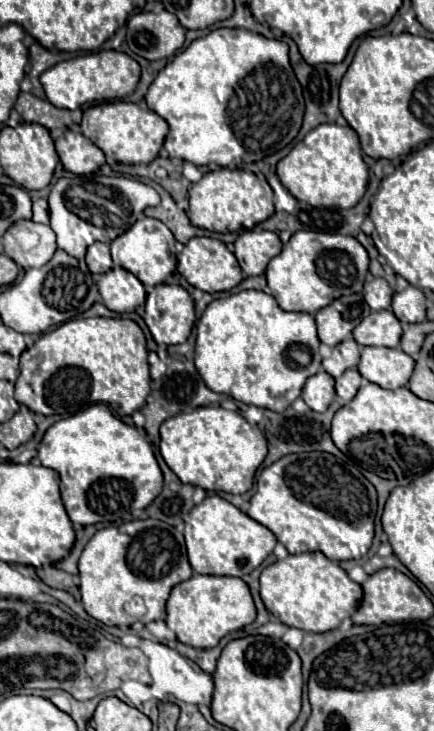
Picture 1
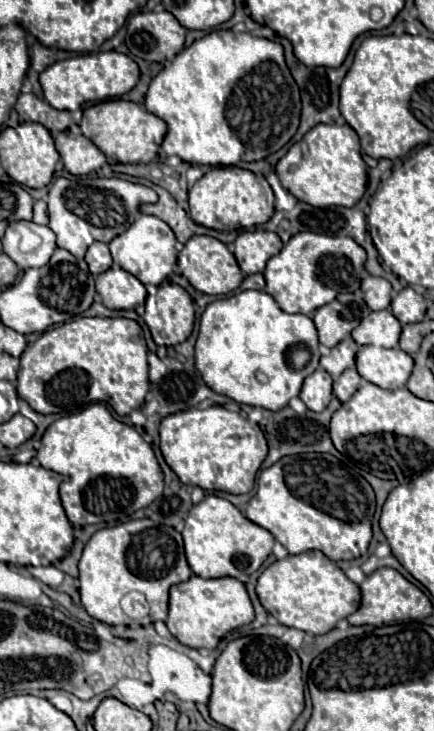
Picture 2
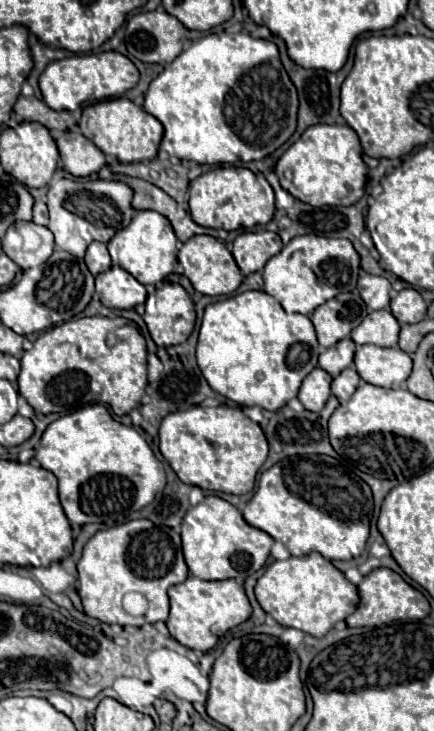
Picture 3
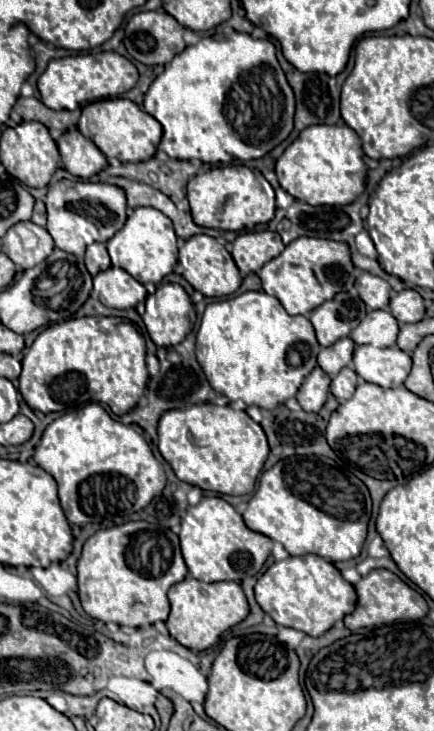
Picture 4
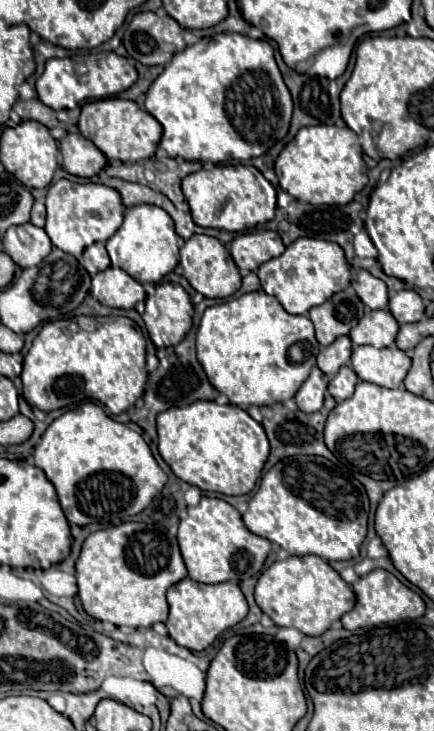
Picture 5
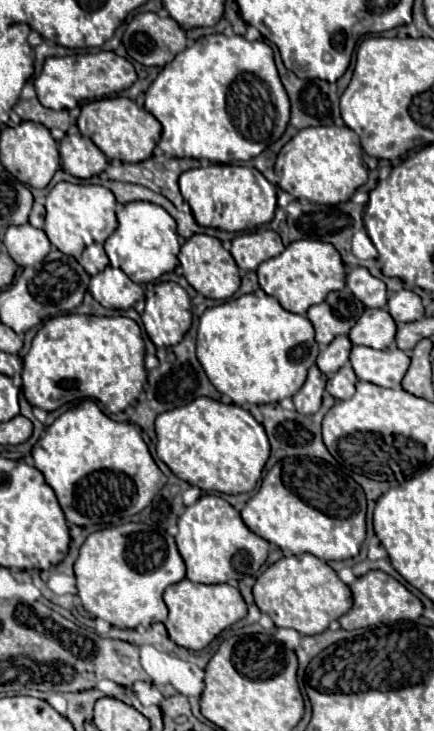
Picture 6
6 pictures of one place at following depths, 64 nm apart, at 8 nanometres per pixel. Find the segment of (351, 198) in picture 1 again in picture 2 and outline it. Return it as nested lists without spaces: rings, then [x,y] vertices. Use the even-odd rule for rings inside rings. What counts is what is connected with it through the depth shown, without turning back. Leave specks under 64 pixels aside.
[[[316,124],[276,164],[282,186],[298,200],[316,208],[354,206],[364,196],[368,180],[366,172],[368,166],[362,160],[358,134],[348,124]]]

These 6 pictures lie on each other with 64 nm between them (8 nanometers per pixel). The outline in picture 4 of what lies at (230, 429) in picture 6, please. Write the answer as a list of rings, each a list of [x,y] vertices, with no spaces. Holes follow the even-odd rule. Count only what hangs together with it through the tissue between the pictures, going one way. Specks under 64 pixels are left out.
[[[194,404],[186,410],[170,410],[158,422],[158,450],[174,474],[202,490],[240,496],[250,494],[268,456],[264,430],[244,410],[214,404]]]

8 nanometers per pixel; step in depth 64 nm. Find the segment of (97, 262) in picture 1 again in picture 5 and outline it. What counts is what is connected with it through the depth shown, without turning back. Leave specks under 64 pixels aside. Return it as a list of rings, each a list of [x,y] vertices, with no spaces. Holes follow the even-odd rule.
[[[94,242],[92,246],[88,246],[84,250],[84,256],[82,256],[82,266],[88,270],[90,276],[106,270],[110,266],[110,258],[108,258],[108,252],[104,248],[102,242]]]

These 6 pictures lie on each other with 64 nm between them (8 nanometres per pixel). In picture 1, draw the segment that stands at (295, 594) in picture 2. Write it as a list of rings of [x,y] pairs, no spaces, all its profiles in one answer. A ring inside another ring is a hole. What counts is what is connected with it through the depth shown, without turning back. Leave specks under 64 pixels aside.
[[[306,552],[276,560],[260,574],[260,598],[270,614],[304,632],[328,632],[352,616],[362,602],[362,588],[322,552]]]

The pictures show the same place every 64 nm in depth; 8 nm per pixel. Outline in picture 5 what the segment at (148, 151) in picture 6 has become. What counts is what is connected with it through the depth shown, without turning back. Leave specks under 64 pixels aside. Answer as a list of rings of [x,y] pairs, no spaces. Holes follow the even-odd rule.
[[[117,96],[84,104],[78,128],[82,136],[90,138],[106,154],[106,158],[118,158],[122,162],[138,162],[152,158],[162,136],[162,126],[152,114],[142,110],[136,102]]]

